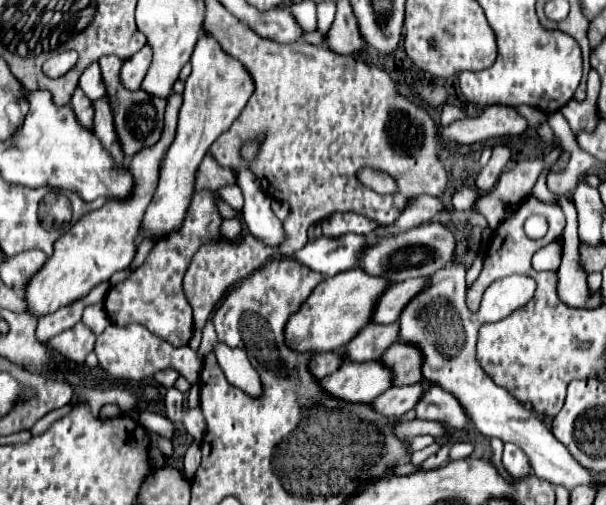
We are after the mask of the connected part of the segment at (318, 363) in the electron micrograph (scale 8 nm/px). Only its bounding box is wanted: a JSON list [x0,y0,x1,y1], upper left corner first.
[309,352,343,380]

